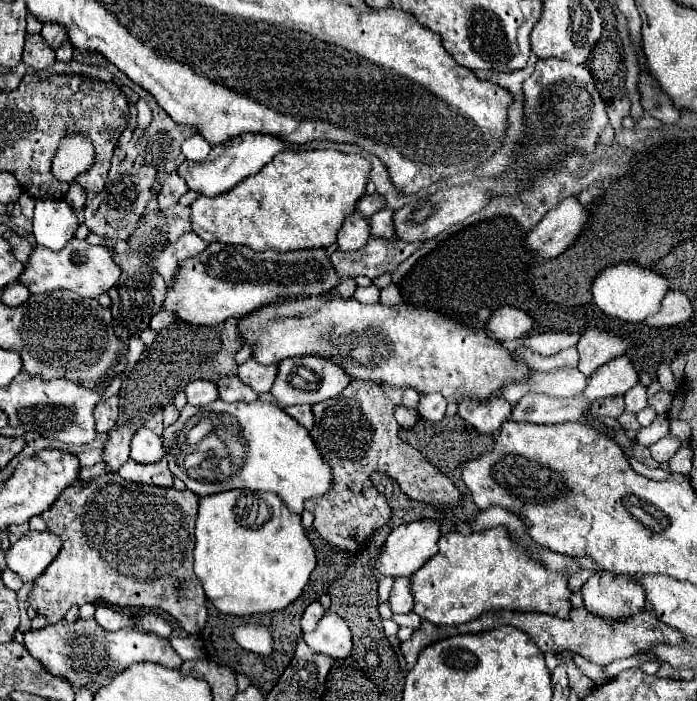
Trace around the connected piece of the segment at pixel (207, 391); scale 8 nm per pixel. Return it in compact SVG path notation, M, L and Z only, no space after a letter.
M196 379L186 385L186 397L190 405L208 405L218 399L218 387L212 381Z

